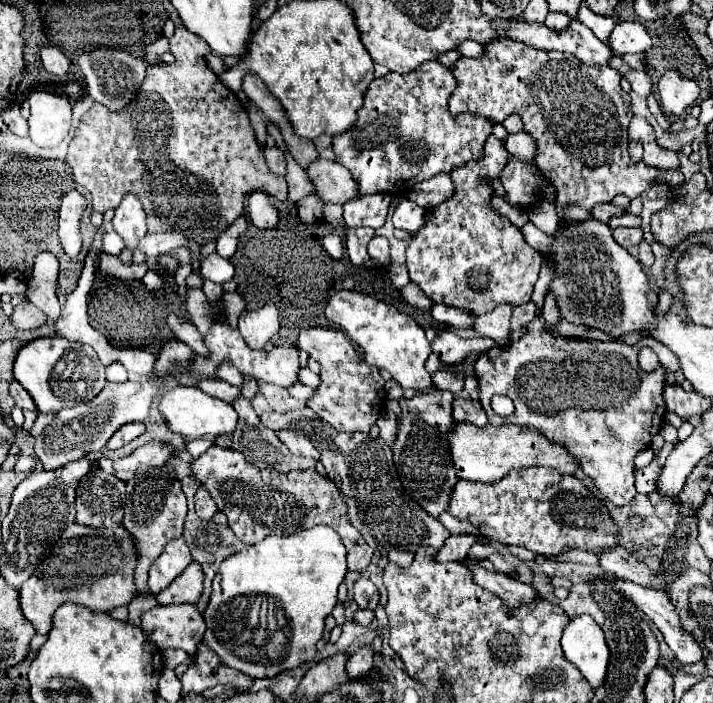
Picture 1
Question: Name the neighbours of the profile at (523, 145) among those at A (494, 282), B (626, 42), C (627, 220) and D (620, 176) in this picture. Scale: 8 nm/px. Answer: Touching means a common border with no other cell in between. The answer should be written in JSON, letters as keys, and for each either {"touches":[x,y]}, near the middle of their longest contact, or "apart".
{"A":{"touches":[505,148]},"B":"apart","C":"apart","D":{"touches":[534,142]}}

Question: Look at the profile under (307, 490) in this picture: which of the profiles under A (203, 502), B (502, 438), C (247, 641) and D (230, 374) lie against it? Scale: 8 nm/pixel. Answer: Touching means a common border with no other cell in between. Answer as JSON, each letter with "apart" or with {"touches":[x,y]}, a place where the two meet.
{"A":{"touches":[210,495]},"B":"apart","C":{"touches":[309,528]},"D":"apart"}

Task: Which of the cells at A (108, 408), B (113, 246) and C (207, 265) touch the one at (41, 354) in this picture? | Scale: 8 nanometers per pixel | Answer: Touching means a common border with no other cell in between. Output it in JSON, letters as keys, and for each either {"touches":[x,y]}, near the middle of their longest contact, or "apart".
{"A":{"touches":[82,401]},"B":"apart","C":"apart"}

